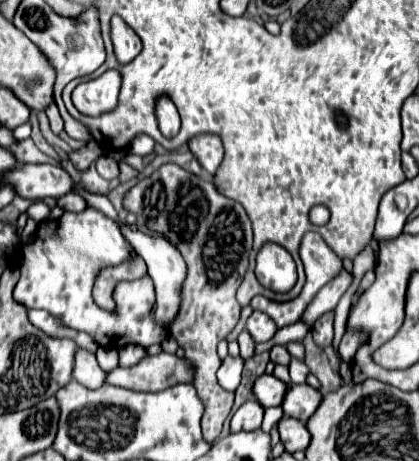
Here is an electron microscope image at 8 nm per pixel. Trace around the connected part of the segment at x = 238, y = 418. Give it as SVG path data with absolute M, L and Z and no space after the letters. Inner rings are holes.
M252 399L252 401L246 401L232 417L230 421L230 433L236 433L236 431L254 431L260 427L262 423L262 415L264 415L264 409Z

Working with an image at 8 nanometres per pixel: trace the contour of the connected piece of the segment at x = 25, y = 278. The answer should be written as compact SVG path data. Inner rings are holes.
M84 209L80 213L64 213L58 221L42 221L38 225L36 237L30 245L22 247L22 267L20 267L20 281L14 287L14 299L16 303L28 307L28 309L44 309L50 315L58 317L62 321L64 327L68 329L76 329L76 331L86 331L94 337L94 341L98 345L104 347L124 347L128 343L140 345L140 347L150 347L154 343L162 343L166 339L166 329L160 327L154 321L152 315L152 305L154 305L154 283L150 277L144 277L140 281L136 281L136 309L118 309L114 313L100 309L94 301L92 301L92 285L94 279L98 275L100 269L110 267L110 265L118 265L124 259L132 259L136 257L136 251L128 245L128 241L124 241L124 235L120 233L120 227L108 219L104 213L96 211L96 209Z

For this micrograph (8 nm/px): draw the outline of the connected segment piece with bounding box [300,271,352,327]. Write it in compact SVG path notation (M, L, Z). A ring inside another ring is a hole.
M342 271L336 279L332 279L332 283L324 285L324 287L316 293L316 299L312 299L312 303L306 307L306 311L304 311L304 315L300 317L300 321L306 323L308 327L312 327L314 321L316 321L320 315L324 315L324 313L328 313L328 311L334 311L334 307L338 305L340 297L344 295L344 291L348 289L350 283L352 283L352 275L346 273L346 271Z

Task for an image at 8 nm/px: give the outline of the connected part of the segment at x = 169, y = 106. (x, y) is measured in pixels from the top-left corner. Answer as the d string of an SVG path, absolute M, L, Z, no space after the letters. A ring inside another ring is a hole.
M168 97L158 99L156 117L158 117L158 123L160 123L160 131L164 131L164 133L178 133L180 117L178 117L178 111L176 111L174 103Z

